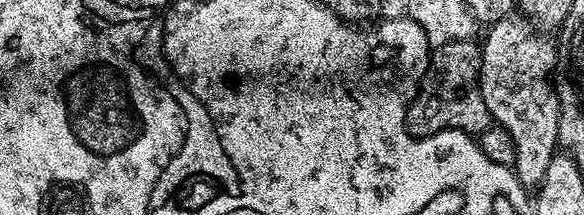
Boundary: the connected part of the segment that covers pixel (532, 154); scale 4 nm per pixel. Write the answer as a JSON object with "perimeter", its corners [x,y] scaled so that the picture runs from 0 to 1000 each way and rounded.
{"perimeter":[[[887,74],[858,79],[834,130],[839,140],[832,153],[832,191],[824,195],[825,307],[818,400],[841,549],[860,581],[863,609],[877,628],[877,665],[884,665],[884,758],[877,772],[877,805],[887,819],[890,856],[921,870],[957,688],[957,437],[942,381],[942,353],[949,316],[957,316],[959,228],[950,177],[949,191],[942,177],[947,167],[916,126],[899,74]]]}

